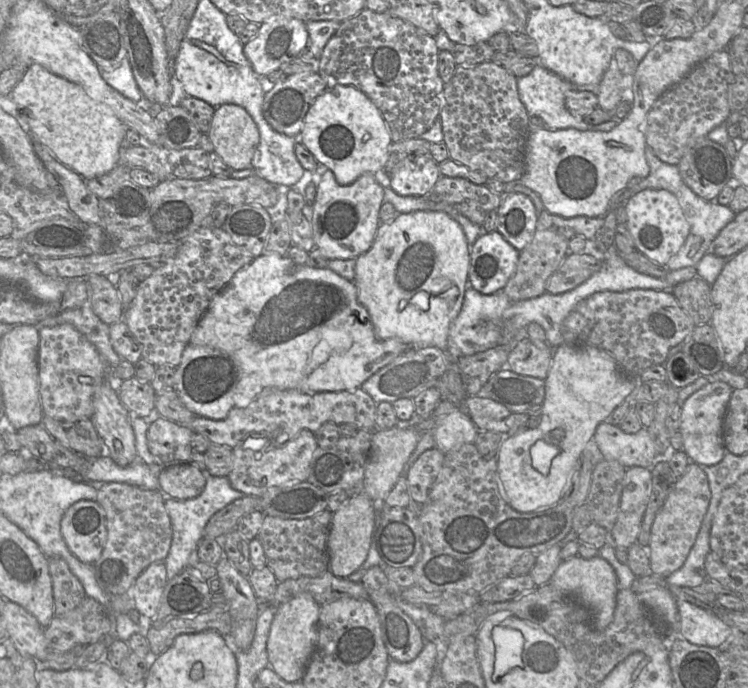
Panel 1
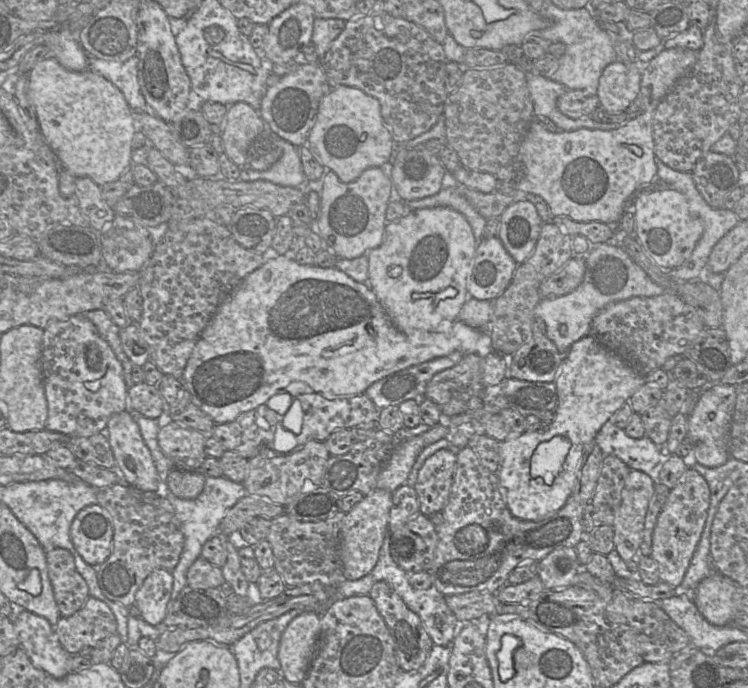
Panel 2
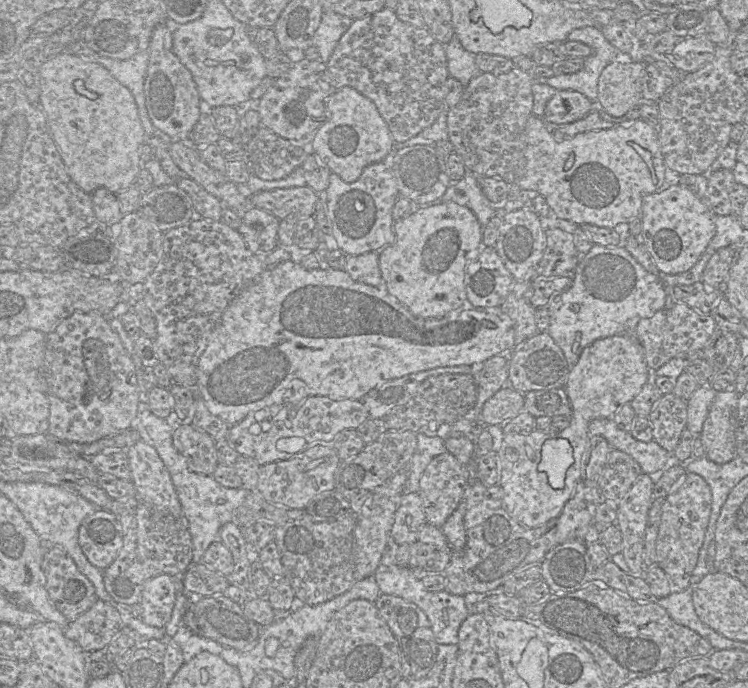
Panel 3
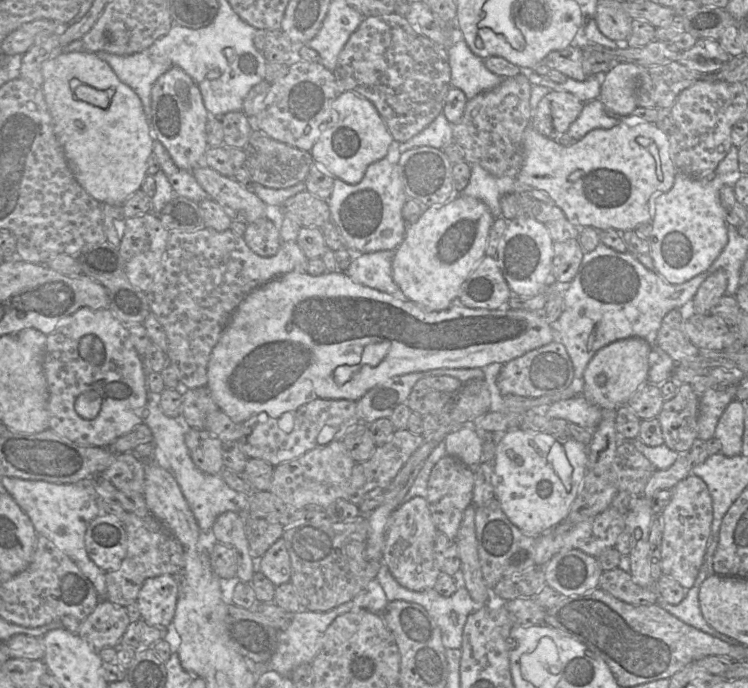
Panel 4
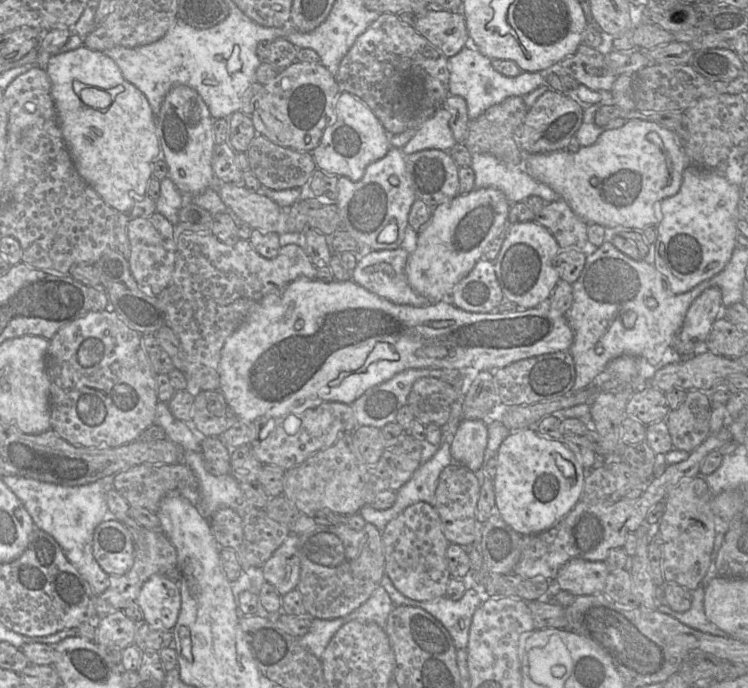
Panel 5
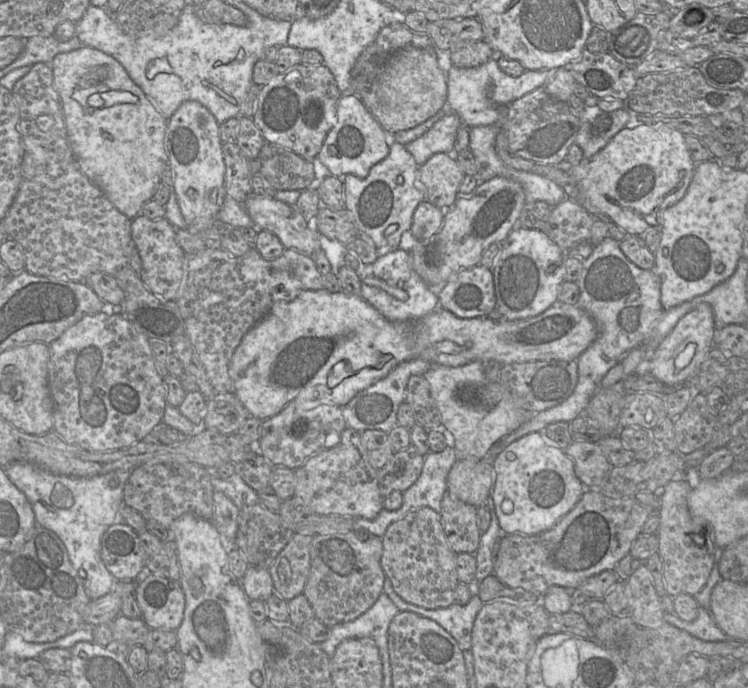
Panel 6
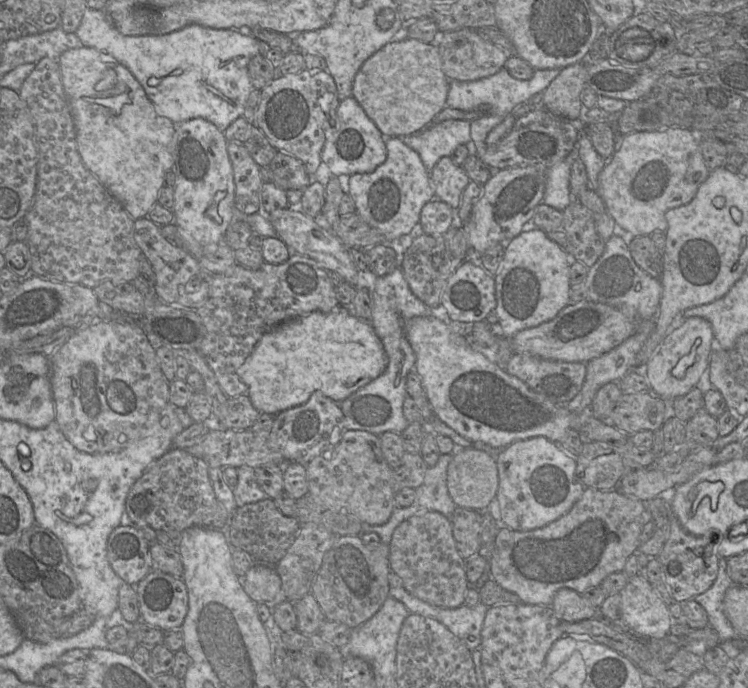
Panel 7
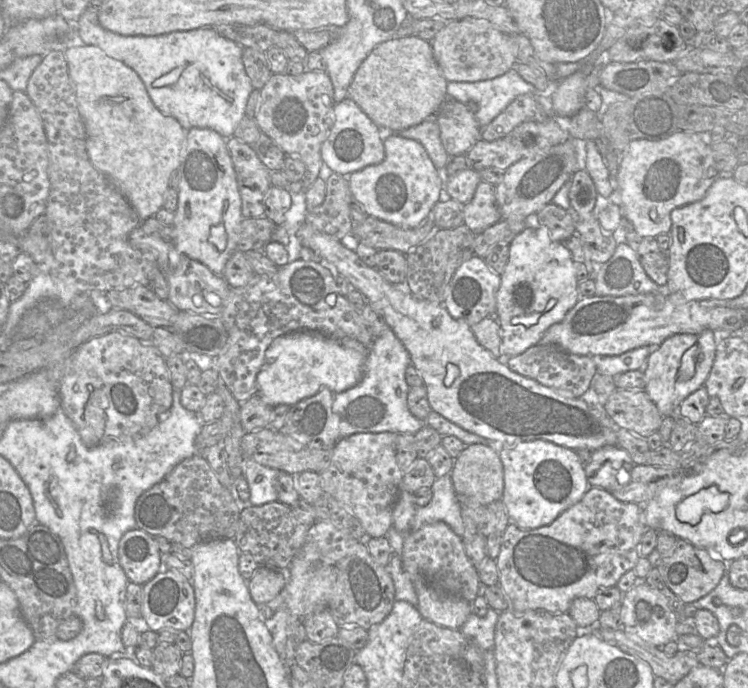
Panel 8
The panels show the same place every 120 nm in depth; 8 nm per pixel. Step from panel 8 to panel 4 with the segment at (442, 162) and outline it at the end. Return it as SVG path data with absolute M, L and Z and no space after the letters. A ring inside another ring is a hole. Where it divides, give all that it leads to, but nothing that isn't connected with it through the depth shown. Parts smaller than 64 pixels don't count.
M441 112L427 127L411 139L399 144L399 151L403 153L419 146L443 149L454 142L453 124Z

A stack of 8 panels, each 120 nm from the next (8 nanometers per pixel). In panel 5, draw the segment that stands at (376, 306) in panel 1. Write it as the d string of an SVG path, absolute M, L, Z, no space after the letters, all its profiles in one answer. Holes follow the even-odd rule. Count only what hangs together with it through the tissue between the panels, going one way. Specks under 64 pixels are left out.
M495 188L473 189L468 194L458 194L451 200L436 206L426 225L418 232L417 247L409 255L406 276L410 287L430 303L450 300L456 285L469 274L475 264L483 258L485 249L509 225L508 214L511 203Z

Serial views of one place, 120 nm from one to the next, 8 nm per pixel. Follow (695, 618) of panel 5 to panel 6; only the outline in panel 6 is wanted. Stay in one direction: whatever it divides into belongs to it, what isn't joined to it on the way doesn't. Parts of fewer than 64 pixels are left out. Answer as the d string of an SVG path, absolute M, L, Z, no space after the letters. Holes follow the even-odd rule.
M699 607L698 617L692 621L687 622L679 618L675 613L664 613L664 621L687 631L691 635L704 641L726 641L729 636L716 624L711 612L705 608Z

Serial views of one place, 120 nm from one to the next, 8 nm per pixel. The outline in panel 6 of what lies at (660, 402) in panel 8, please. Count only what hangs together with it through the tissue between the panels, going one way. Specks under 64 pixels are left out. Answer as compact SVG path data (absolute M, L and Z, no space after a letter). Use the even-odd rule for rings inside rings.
M702 303L683 316L658 345L649 362L649 373L669 388L686 385L713 348L714 333L713 309L708 303Z

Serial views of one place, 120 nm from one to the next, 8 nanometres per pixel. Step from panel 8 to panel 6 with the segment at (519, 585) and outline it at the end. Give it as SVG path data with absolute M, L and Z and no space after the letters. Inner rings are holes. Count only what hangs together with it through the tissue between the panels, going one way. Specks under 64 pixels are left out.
M586 488L578 503L552 528L536 535L504 534L498 544L493 574L510 588L523 588L543 596L551 586L576 589L587 578L605 570L613 570L628 553L641 533L650 510L634 497L612 498L597 489Z

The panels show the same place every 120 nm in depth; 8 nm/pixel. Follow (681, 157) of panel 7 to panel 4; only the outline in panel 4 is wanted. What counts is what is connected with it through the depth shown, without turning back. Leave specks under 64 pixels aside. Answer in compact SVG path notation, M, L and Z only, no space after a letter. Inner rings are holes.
M629 117L626 118L626 122L623 121L610 129L594 129L588 132L582 139L575 141L569 146L560 145L555 140L543 136L531 125L528 125L523 135L523 162L517 175L517 180L535 189L547 192L553 201L552 203L558 206L567 219L580 229L588 226L597 231L627 231L634 230L642 223L651 223L654 215L654 202L659 195L672 188L675 175L676 168L670 157L669 137L655 124L649 123L639 117Z

